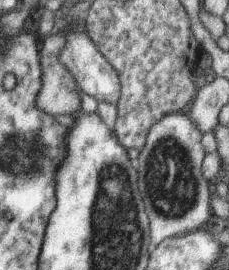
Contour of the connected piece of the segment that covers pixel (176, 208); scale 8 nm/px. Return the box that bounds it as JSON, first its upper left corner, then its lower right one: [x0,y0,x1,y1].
[138,111,211,245]

